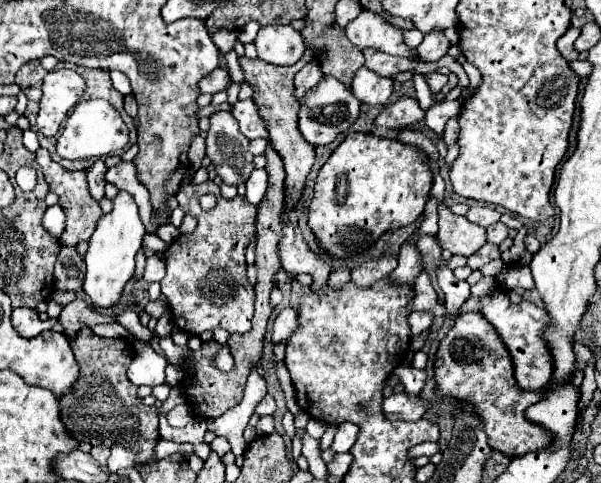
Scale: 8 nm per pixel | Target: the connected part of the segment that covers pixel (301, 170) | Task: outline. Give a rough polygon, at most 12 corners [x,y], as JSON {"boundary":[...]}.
{"boundary":[[240,59],[284,161],[286,211],[302,197],[316,151],[298,135],[294,77],[311,59],[270,67]]}

